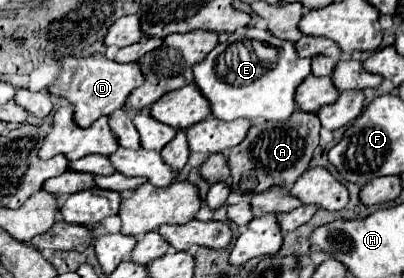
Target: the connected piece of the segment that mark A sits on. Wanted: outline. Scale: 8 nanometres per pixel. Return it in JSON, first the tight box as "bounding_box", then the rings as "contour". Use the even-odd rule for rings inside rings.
{"bounding_box":[227,110,319,192],"contour":[[[295,110],[291,120],[287,122],[253,124],[245,140],[239,146],[231,148],[231,152],[227,152],[227,164],[231,170],[231,190],[241,190],[241,178],[247,172],[255,174],[255,186],[251,188],[251,192],[265,192],[273,186],[291,188],[295,180],[307,170],[311,154],[319,146],[319,130],[319,118],[301,110]]]}

